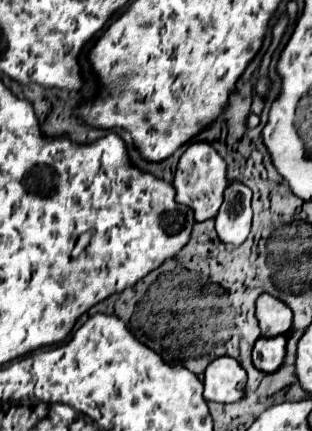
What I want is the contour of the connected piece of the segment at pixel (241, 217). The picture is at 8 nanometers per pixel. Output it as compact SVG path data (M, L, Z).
M232 180L224 192L224 202L216 216L216 232L224 244L240 246L250 232L252 190L240 180Z

